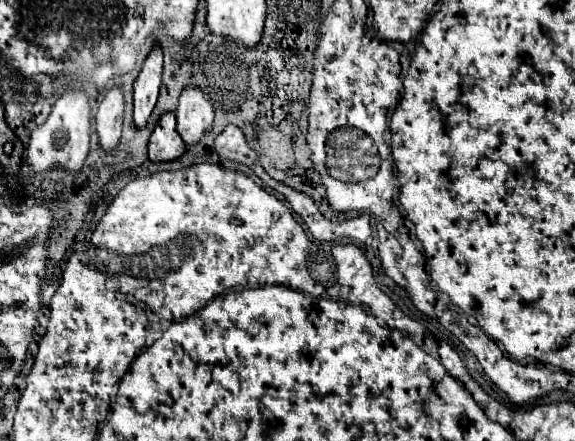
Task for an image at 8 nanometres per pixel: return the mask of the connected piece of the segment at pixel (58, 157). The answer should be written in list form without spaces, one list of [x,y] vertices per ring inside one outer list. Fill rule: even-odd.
[[[68,91],[64,93],[52,107],[46,123],[36,127],[30,133],[30,141],[26,147],[26,163],[34,173],[50,171],[54,167],[80,173],[84,159],[90,149],[90,105],[84,91]]]

